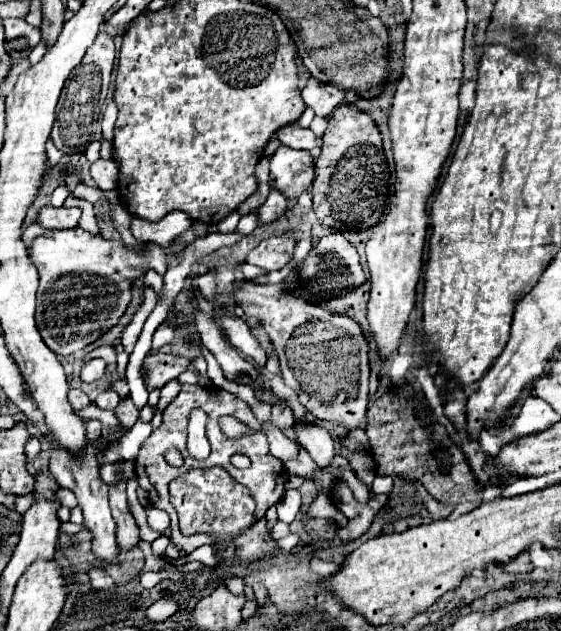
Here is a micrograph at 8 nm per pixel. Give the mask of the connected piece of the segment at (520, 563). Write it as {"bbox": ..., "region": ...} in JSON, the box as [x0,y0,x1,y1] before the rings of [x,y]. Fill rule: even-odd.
{"bbox":[502,551,534,573],"region":[[[528,551],[520,553],[512,563],[506,563],[506,565],[502,565],[502,567],[504,567],[504,571],[508,571],[508,573],[530,573],[530,571],[534,569],[532,563],[530,563]]]}

